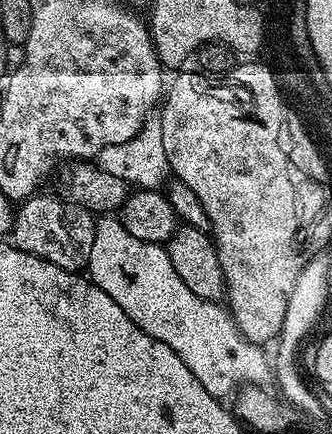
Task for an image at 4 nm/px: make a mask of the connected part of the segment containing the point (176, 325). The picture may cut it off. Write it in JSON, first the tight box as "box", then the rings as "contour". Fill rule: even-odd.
{"box":[87,215,271,399],"contour":[[[113,215],[98,216],[96,222],[87,266],[89,280],[107,291],[151,339],[167,343],[212,397],[225,399],[228,393],[229,396],[236,394],[242,385],[264,386],[268,377],[270,380],[271,361],[265,358],[261,350],[264,348],[241,334],[228,308],[215,301],[199,299],[199,295],[179,279],[179,271],[171,267],[169,250],[164,244],[135,239]]]}

